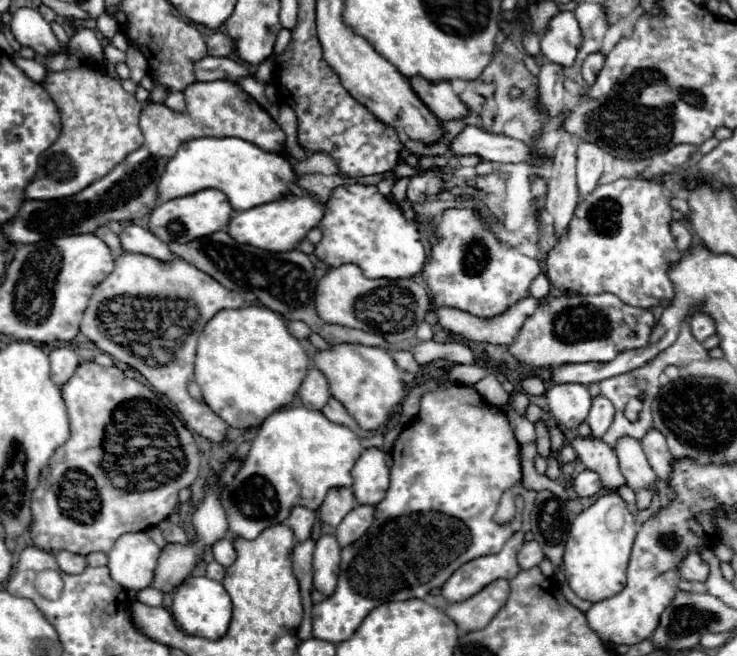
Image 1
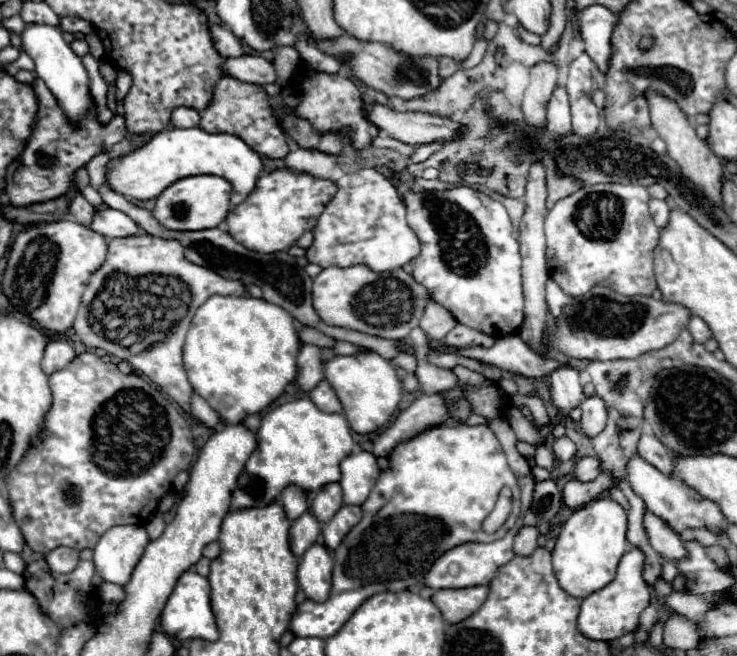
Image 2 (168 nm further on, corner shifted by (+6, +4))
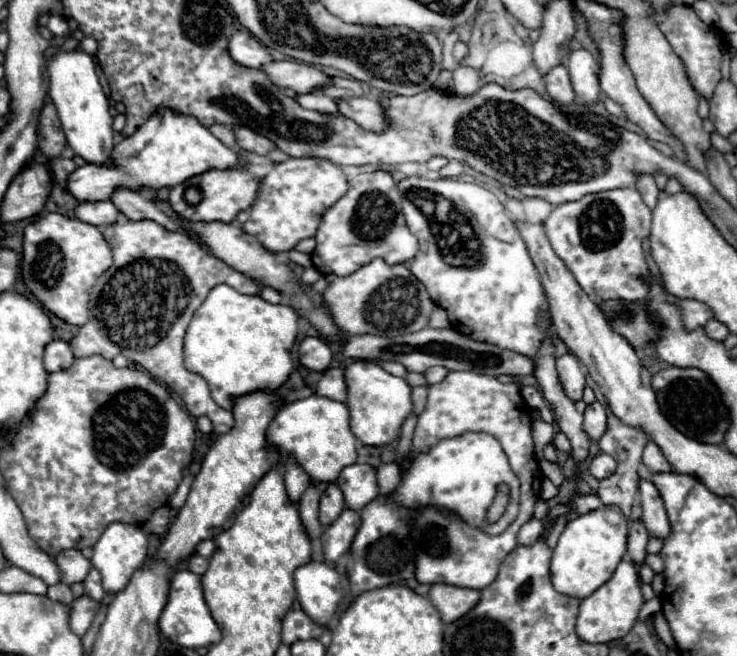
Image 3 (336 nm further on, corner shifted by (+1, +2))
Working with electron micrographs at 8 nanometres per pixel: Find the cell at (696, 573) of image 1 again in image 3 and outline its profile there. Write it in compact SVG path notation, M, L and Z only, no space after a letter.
M649 478L639 480L639 494L641 494L641 506L643 506L643 524L649 534L657 538L665 538L671 532L667 512L663 506L663 500L659 496L659 490Z

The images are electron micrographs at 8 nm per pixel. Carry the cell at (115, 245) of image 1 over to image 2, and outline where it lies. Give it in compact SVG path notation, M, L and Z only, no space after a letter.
M76 196L74 198L74 202L70 202L70 214L74 216L74 220L78 222L78 224L84 224L84 226L90 226L92 224L92 220L94 220L94 214L96 214L96 210L88 204L88 200L84 198L84 196Z

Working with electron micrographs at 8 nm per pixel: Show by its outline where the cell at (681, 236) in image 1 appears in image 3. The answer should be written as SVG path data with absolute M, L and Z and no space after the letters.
M639 174L635 188L637 188L637 192L641 194L643 202L645 202L649 208L653 208L653 206L655 206L655 200L657 200L657 196L659 196L659 188L657 188L653 176L651 176L651 174Z

